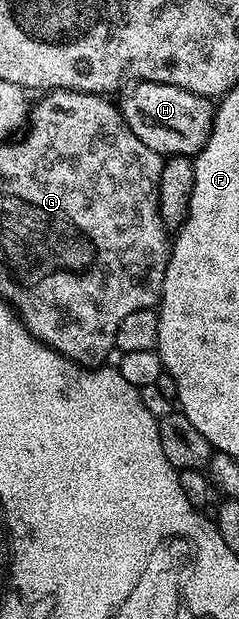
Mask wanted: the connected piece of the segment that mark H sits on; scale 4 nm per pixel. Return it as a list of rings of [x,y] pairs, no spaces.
[[[141,81],[124,101],[121,112],[127,125],[153,151],[172,157],[194,158],[213,137],[213,118],[216,106],[212,98],[202,97],[165,83]]]

